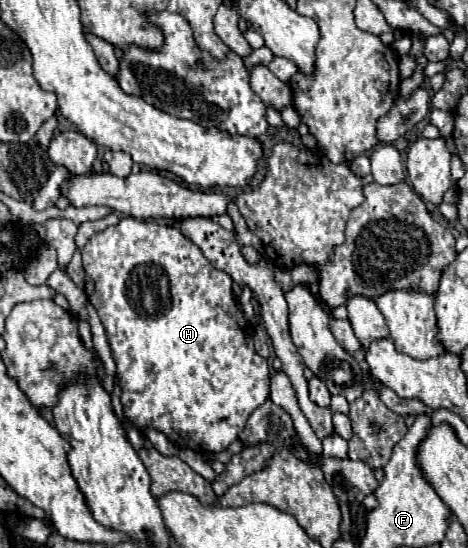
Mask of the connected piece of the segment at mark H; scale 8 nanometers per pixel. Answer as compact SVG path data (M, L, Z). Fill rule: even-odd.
M125 216L121 218L117 226L109 226L103 232L97 232L95 236L91 236L81 254L83 254L83 270L85 270L85 294L105 326L111 354L117 364L117 378L121 386L121 404L123 404L125 422L137 430L155 428L163 432L179 448L189 448L199 454L209 454L209 452L215 454L215 452L227 450L229 444L237 440L239 434L243 432L251 412L269 398L269 366L267 366L267 360L263 360L253 348L253 340L249 338L251 336L249 324L245 322L243 312L231 292L231 284L233 284L231 276L221 270L215 270L209 264L209 260L203 256L203 252L179 230L171 228L165 222L137 220L131 216Z

